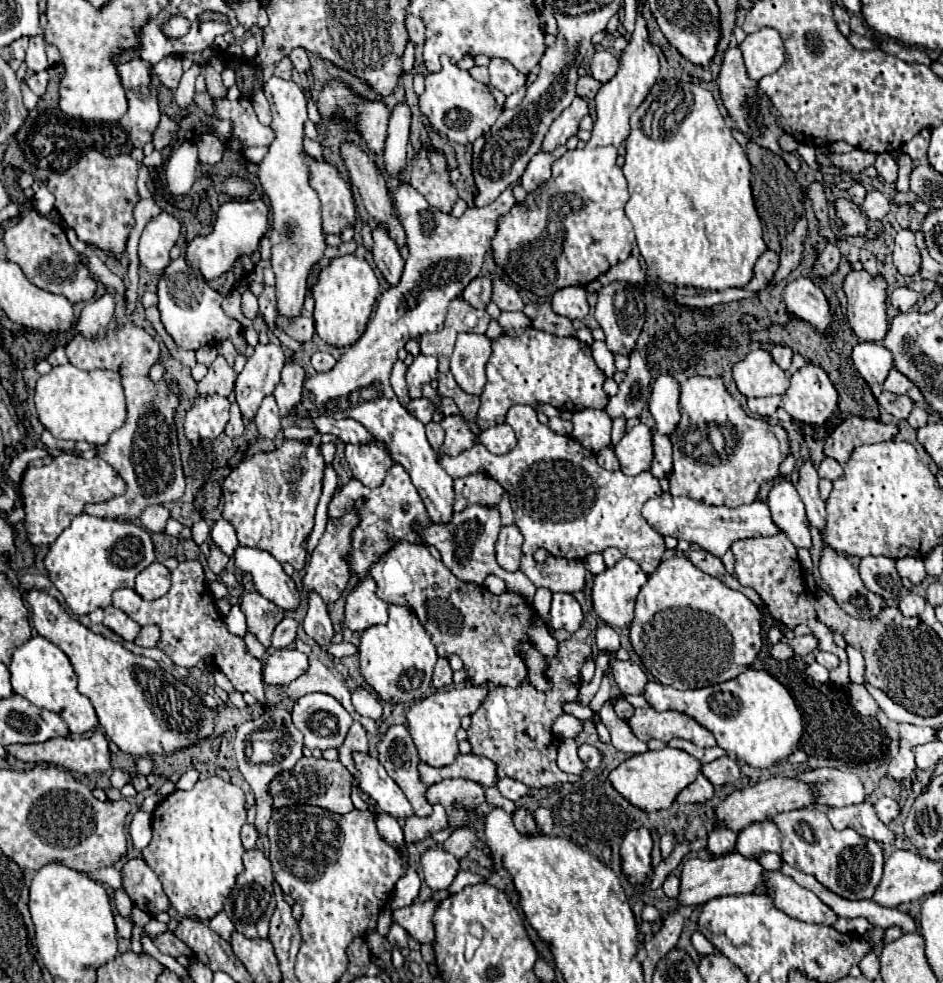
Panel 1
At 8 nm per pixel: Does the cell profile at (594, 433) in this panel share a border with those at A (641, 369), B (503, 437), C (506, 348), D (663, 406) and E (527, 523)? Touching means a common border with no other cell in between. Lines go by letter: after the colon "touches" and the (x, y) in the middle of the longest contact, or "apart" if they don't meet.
A: touches (608, 414)
B: apart
C: touches (588, 408)
D: apart
E: touches (582, 445)

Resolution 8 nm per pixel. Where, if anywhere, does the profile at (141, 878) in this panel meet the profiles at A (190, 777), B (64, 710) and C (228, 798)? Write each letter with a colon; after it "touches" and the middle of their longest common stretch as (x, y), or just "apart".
A: apart
B: apart
C: touches (158, 880)

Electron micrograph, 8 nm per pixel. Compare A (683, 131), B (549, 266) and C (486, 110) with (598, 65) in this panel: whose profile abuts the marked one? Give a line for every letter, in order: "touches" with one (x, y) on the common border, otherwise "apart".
A: apart
B: touches (616, 71)
C: apart

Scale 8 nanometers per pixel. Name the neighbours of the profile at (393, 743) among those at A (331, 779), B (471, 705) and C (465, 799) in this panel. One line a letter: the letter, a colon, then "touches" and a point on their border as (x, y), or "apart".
A: apart
B: touches (414, 742)
C: touches (426, 798)

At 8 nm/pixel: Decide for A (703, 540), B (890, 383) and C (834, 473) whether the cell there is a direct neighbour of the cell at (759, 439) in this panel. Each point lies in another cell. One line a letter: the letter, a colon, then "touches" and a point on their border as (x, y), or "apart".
A: touches (709, 504)
B: apart
C: apart

